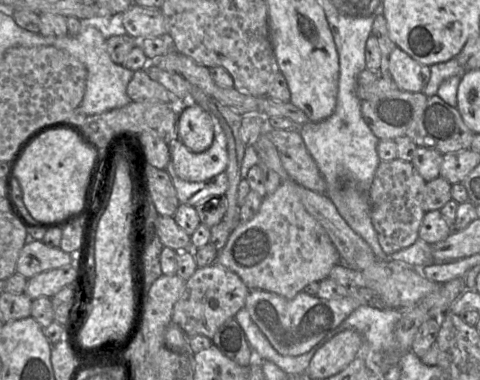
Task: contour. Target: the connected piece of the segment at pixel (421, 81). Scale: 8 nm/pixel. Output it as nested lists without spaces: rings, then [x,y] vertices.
[[[399,47],[390,53],[389,71],[397,87],[410,92],[423,92],[431,76],[429,65],[414,60]]]

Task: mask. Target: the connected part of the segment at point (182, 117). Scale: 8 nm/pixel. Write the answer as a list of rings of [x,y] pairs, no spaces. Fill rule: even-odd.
[[[187,102],[180,108],[177,139],[194,153],[205,152],[213,143],[214,129],[210,114],[196,103]]]

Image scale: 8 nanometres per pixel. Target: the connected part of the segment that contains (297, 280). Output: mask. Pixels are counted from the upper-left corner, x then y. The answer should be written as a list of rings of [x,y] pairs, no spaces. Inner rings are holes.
[[[283,180],[277,190],[265,197],[258,213],[249,221],[240,222],[230,234],[226,245],[218,251],[216,263],[235,272],[250,289],[276,293],[291,299],[315,281],[329,277],[339,254],[323,226],[306,210],[299,196],[299,184]]]

